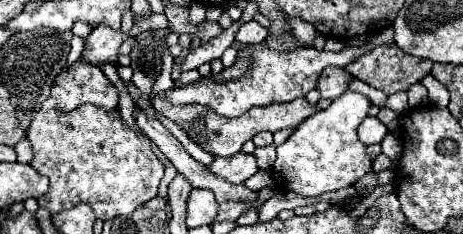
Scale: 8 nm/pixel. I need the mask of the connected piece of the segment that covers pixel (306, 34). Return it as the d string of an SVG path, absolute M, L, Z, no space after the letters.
M290 18L288 22L290 22L290 26L292 26L294 36L296 36L304 46L314 46L314 40L316 40L318 32L314 32L314 28L312 28L308 22L304 22L304 20L300 20L300 18Z

